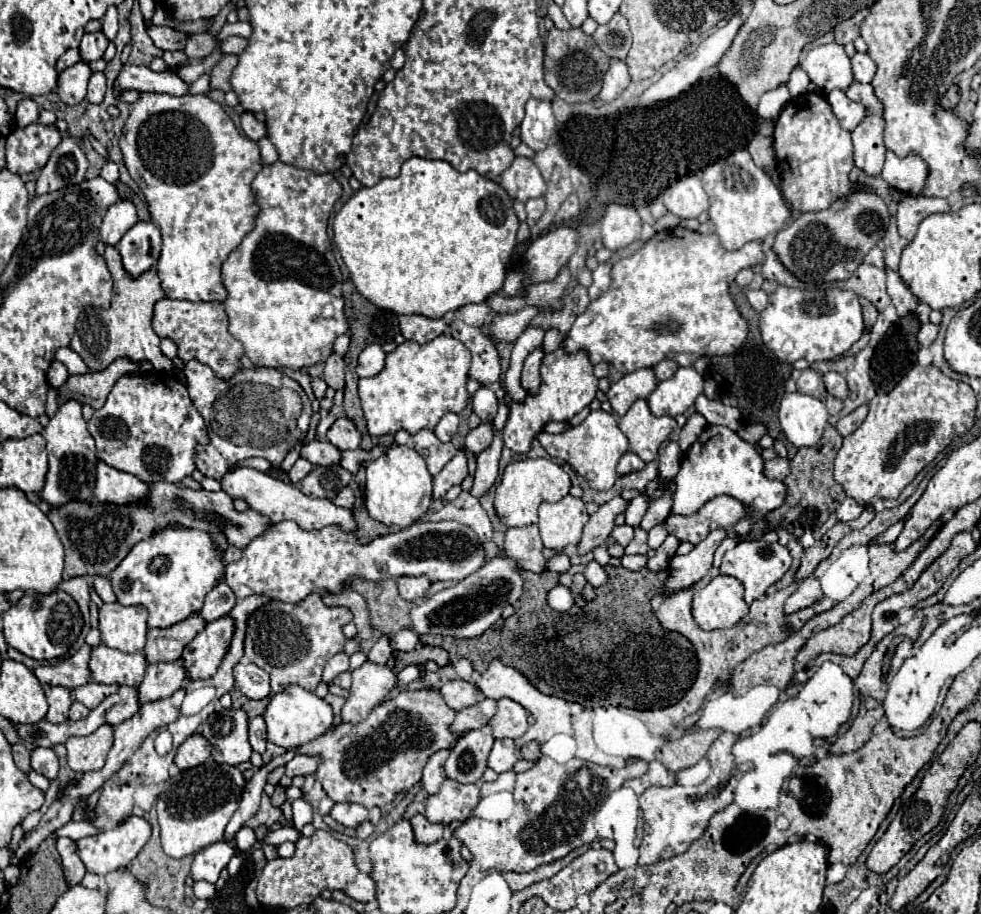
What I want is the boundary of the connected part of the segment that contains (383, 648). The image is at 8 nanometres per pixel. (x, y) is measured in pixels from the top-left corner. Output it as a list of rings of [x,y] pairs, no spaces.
[[[381,637],[381,639],[373,645],[373,649],[367,653],[367,659],[369,659],[371,663],[385,665],[387,659],[391,657],[391,651],[387,651],[387,645],[389,645],[389,639],[383,639],[383,637]]]

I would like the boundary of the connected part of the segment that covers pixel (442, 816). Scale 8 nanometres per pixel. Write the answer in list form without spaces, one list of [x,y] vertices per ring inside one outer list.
[[[445,779],[437,795],[425,799],[425,817],[431,823],[449,825],[453,821],[465,821],[471,817],[475,805],[479,803],[479,785],[461,785],[453,779]]]

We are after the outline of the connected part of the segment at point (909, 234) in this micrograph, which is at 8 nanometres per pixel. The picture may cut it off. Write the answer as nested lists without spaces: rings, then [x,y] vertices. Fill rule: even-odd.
[[[907,195],[897,209],[897,225],[899,225],[899,235],[911,241],[915,237],[915,231],[919,223],[933,213],[939,211],[951,211],[947,199],[941,197],[925,197],[925,195]]]

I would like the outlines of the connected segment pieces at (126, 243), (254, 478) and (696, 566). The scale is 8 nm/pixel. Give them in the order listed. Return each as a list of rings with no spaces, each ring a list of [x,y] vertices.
[[[139,221],[123,235],[117,249],[121,253],[125,273],[135,279],[157,263],[161,253],[161,231],[151,221]]]
[[[241,467],[241,469],[235,469],[231,473],[227,473],[223,479],[221,479],[221,487],[227,495],[231,495],[233,499],[239,499],[243,497],[251,509],[267,515],[273,523],[279,523],[279,521],[295,521],[301,529],[305,531],[313,531],[313,529],[323,529],[327,525],[337,525],[339,529],[343,529],[345,533],[355,533],[357,529],[357,521],[353,517],[353,511],[351,509],[345,509],[345,507],[337,507],[333,505],[333,501],[329,499],[319,499],[319,497],[307,497],[303,495],[295,485],[291,483],[283,483],[281,479],[275,479],[267,473],[261,473],[261,471],[255,471],[255,469],[247,469],[247,467]]]
[[[715,529],[691,553],[681,555],[681,557],[675,555],[673,561],[671,561],[671,565],[669,565],[671,575],[669,575],[667,585],[663,589],[665,591],[663,597],[667,597],[669,593],[675,593],[679,589],[685,589],[685,587],[695,585],[711,569],[713,553],[715,553],[715,549],[719,547],[719,543],[725,537],[727,537],[727,531],[725,529]]]

